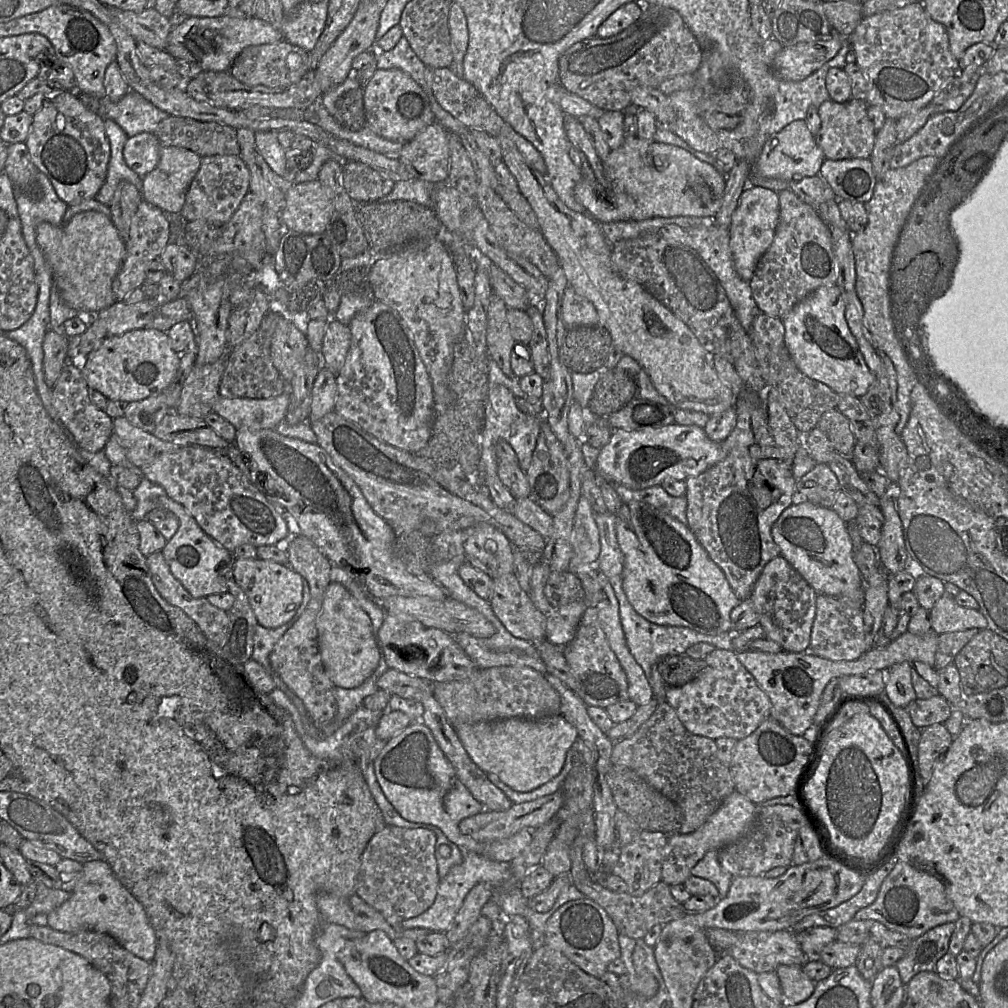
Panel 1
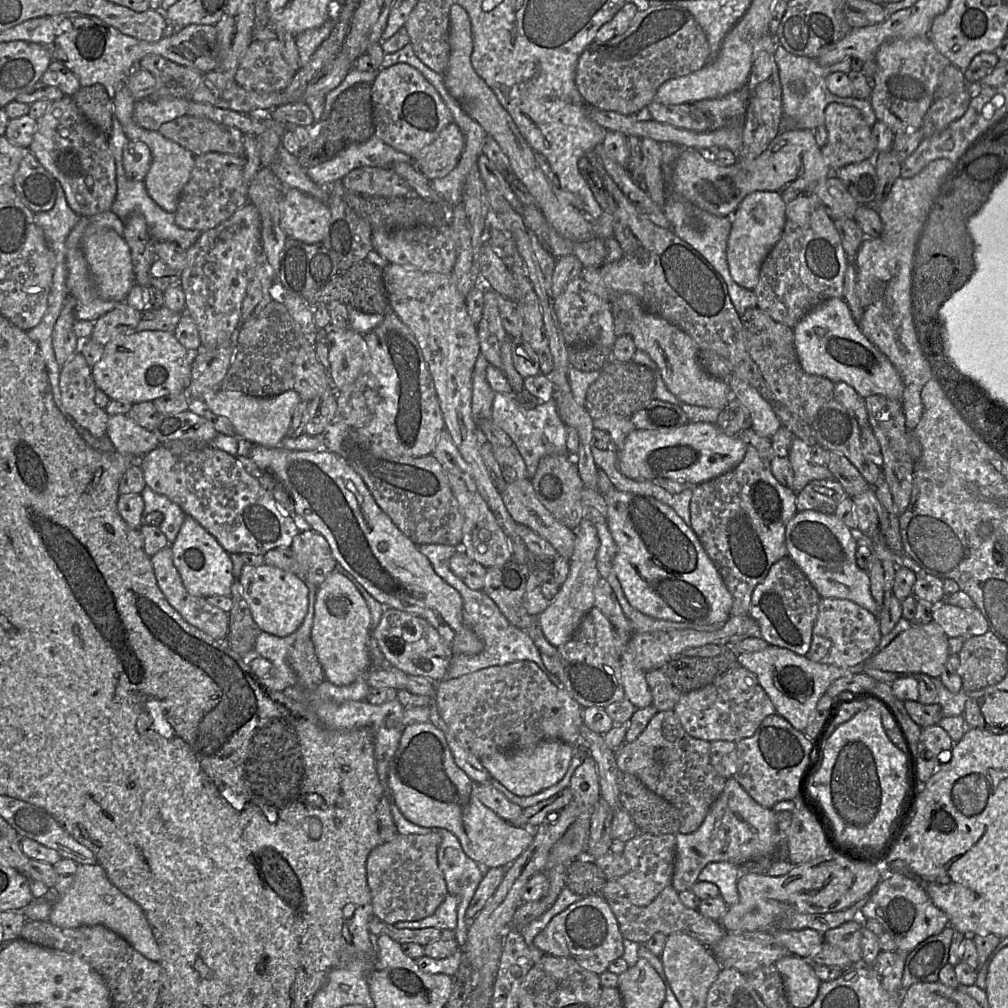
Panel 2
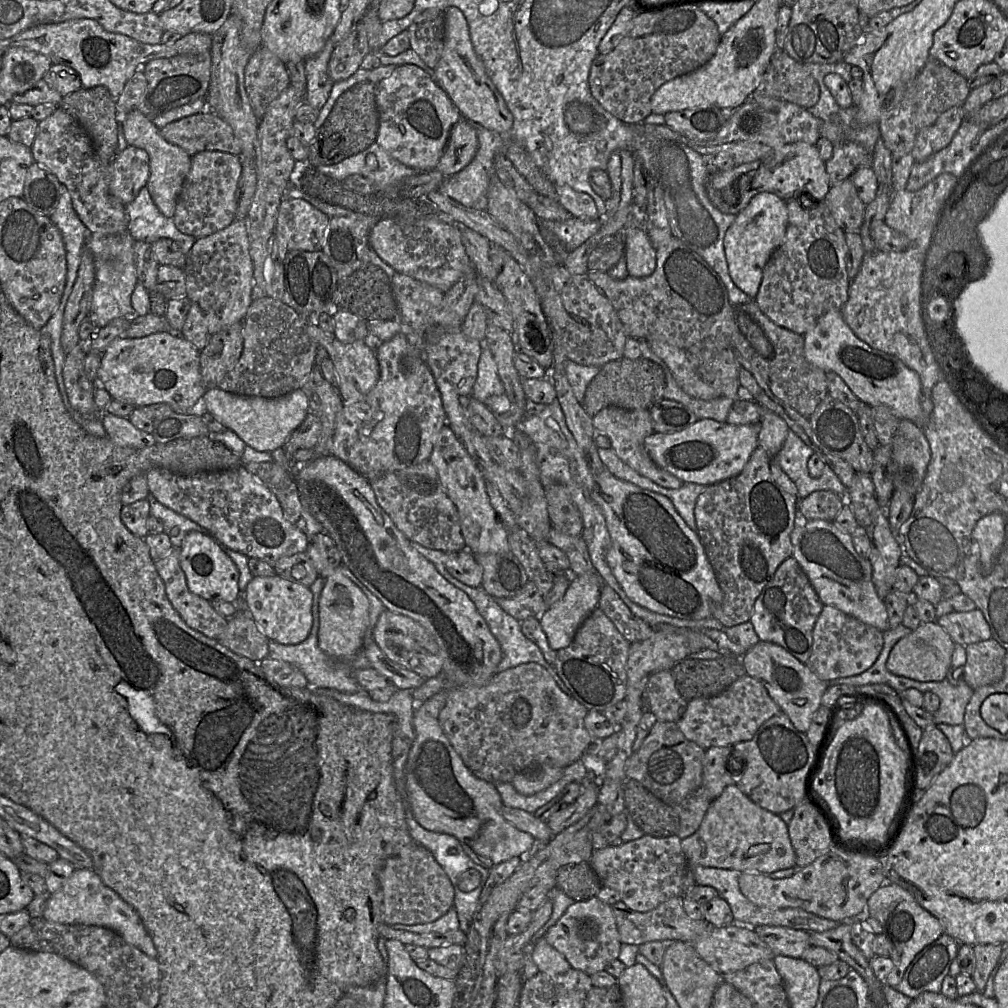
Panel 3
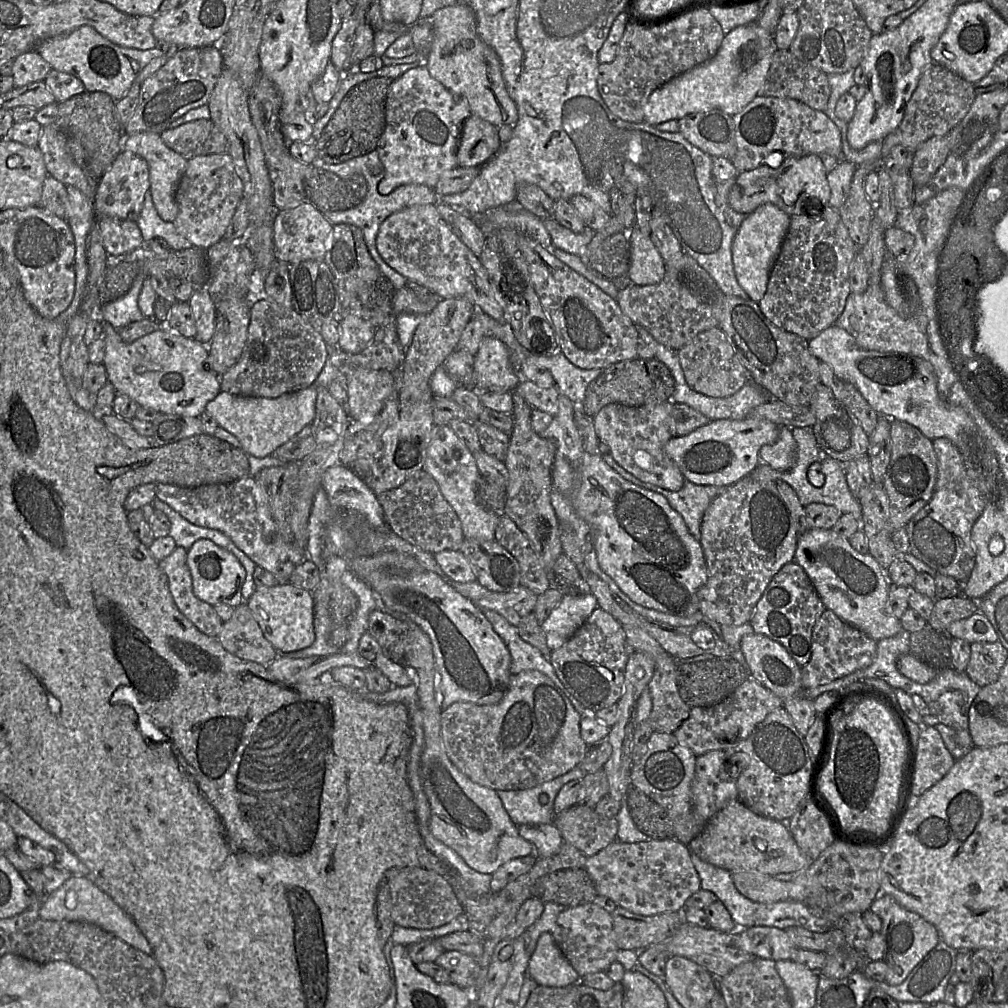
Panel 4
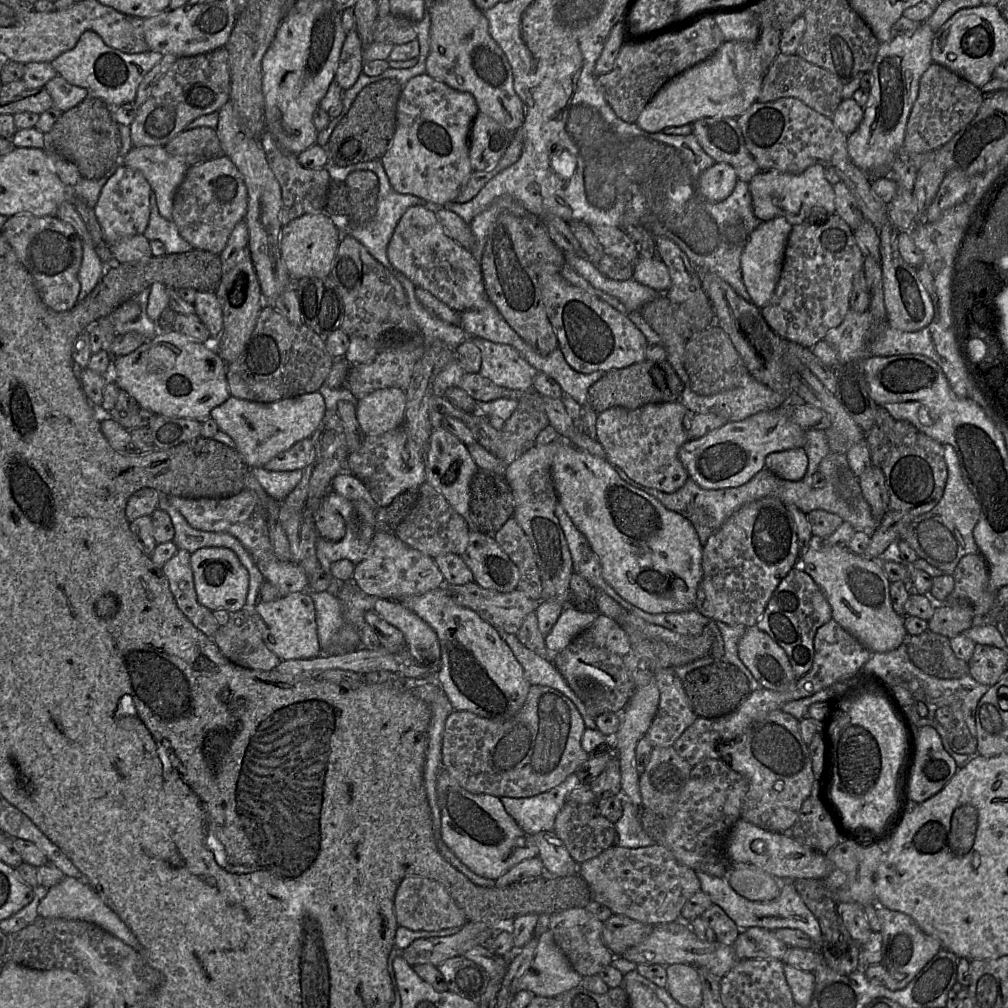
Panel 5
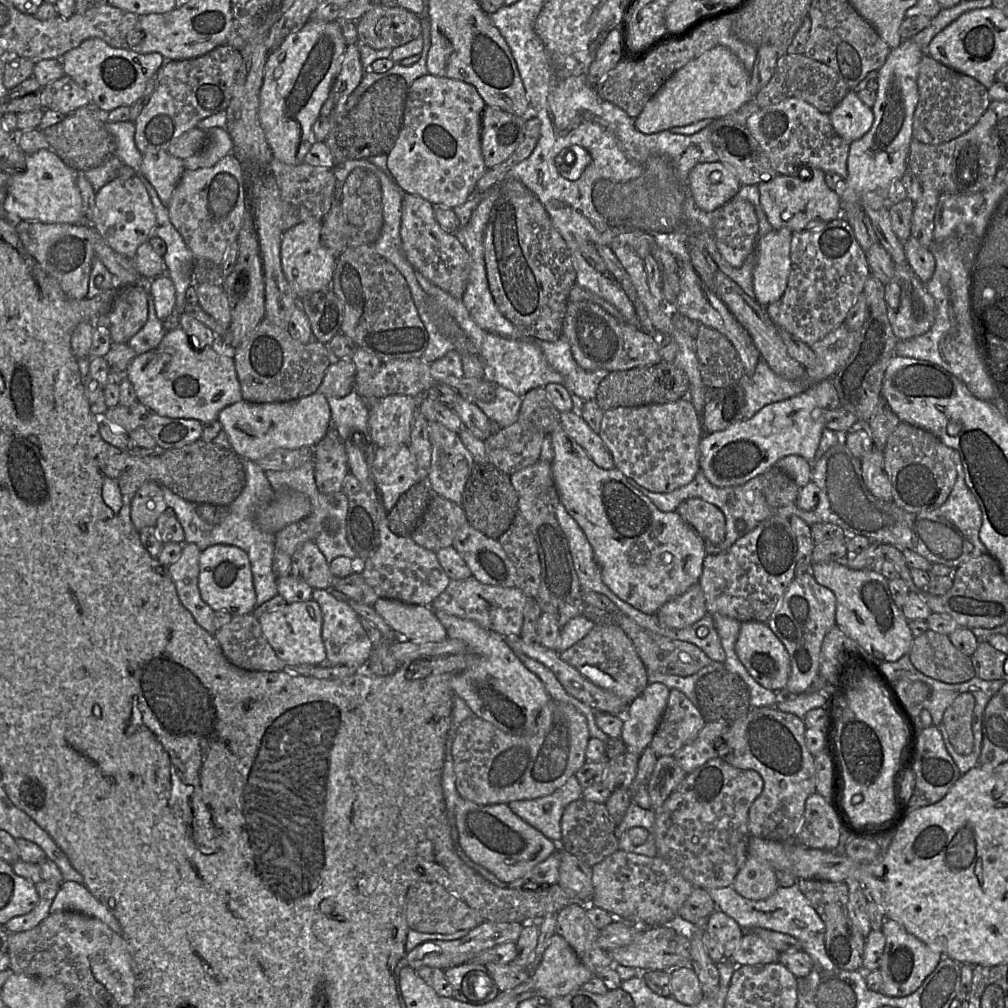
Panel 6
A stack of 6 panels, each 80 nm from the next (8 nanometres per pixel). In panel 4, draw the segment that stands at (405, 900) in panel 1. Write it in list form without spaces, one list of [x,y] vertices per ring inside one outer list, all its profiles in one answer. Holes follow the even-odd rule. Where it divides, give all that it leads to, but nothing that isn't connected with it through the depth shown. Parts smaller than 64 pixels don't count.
[[[417,866],[392,868],[387,873],[391,916],[396,925],[431,929],[442,926],[463,914],[452,885],[440,874]]]

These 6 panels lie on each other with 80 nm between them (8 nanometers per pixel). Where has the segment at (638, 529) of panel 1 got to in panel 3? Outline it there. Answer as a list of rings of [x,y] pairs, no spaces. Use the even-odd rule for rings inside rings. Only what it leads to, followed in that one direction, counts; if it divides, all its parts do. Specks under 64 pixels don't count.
[[[608,470],[594,476],[594,480],[591,497],[605,518],[610,536],[606,561],[626,596],[651,612],[670,617],[687,620],[712,617],[714,606],[722,601],[723,593],[697,533],[688,527],[671,501],[663,495],[620,480]]]

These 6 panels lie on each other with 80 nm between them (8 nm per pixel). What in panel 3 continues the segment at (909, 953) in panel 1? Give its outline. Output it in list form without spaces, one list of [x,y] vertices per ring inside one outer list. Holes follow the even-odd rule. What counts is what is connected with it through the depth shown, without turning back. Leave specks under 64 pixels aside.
[[[943,933],[915,956],[901,982],[894,988],[911,999],[924,992],[939,993],[958,949],[959,943]]]

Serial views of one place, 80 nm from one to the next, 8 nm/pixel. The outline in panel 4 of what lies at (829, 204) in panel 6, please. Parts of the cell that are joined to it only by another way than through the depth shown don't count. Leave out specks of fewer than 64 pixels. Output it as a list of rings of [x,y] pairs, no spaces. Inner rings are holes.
[[[818,155],[785,157],[777,168],[767,164],[748,171],[738,172],[732,185],[728,203],[736,212],[748,215],[763,204],[773,204],[789,216],[805,214],[810,217],[818,210],[813,205],[827,205],[831,198],[830,186],[824,164]],[[809,201],[808,203],[805,203]]]

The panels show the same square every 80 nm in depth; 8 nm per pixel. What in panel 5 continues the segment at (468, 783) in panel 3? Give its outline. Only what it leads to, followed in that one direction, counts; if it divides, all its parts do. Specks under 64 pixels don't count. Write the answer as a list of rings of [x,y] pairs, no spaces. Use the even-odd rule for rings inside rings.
[[[379,598],[372,611],[402,632],[418,663],[433,663],[436,678],[441,651],[437,634],[431,626],[400,601]],[[441,769],[437,776],[436,793],[441,815],[441,838],[461,862],[476,874],[496,880],[521,861],[538,857],[539,850],[531,836],[526,834],[505,811],[498,797],[489,794],[474,794],[465,790],[446,769]]]

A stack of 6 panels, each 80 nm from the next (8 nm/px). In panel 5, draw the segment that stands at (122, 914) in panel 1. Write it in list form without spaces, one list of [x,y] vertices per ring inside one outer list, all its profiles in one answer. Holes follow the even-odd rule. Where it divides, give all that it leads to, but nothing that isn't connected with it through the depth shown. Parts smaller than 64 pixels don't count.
[[[66,876],[55,886],[48,889],[48,893],[38,907],[40,917],[58,917],[64,919],[77,919],[93,923],[108,933],[117,937],[125,944],[140,951],[140,943],[131,929],[113,911],[101,897],[84,881]]]

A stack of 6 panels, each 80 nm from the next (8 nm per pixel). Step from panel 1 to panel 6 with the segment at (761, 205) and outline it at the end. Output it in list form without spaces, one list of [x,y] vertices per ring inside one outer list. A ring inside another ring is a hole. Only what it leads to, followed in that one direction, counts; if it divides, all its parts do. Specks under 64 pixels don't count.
[[[786,228],[773,229],[759,236],[753,268],[754,299],[767,306],[781,298],[791,272],[792,232]]]

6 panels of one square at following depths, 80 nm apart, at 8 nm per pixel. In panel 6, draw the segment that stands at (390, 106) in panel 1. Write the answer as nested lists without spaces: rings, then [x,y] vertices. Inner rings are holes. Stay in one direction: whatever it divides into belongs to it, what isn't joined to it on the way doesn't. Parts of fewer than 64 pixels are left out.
[[[426,74],[409,88],[398,138],[387,154],[387,168],[393,181],[404,192],[417,195],[436,206],[455,208],[473,194],[478,180],[488,169],[481,152],[481,119],[486,104],[471,84]]]

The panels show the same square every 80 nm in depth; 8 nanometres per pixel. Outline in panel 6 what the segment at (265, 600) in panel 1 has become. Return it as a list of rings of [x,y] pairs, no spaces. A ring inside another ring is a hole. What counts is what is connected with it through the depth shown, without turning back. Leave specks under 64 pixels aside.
[[[317,602],[287,604],[282,609],[263,614],[258,618],[263,635],[276,656],[287,667],[299,665],[326,666],[326,651],[322,641],[323,617]]]

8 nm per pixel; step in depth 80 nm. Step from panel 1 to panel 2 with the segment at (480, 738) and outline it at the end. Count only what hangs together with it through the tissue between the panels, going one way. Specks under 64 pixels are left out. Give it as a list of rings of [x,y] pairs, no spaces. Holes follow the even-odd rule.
[[[542,740],[532,747],[518,747],[513,751],[501,751],[492,755],[481,757],[479,760],[491,777],[499,781],[508,790],[518,796],[534,795],[563,778],[568,771],[572,756],[575,753],[575,746],[560,740]]]

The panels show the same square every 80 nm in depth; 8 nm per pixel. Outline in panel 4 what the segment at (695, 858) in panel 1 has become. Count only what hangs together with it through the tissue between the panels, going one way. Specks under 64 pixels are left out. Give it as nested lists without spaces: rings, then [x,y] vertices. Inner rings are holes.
[[[739,799],[717,812],[688,843],[688,848],[701,860],[732,874],[738,871],[767,875],[790,873],[805,870],[813,862],[801,851],[786,825],[754,813]]]

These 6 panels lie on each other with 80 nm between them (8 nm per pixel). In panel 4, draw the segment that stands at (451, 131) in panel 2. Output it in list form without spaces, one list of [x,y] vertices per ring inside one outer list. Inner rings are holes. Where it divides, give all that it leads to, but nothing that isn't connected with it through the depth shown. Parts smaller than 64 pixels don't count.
[[[470,116],[462,126],[457,150],[457,167],[481,167],[499,150],[498,127],[478,117]]]

